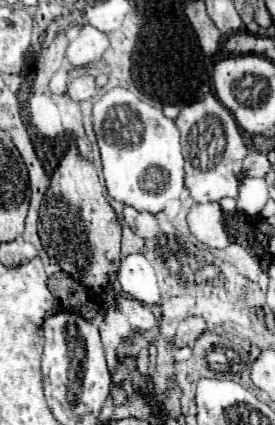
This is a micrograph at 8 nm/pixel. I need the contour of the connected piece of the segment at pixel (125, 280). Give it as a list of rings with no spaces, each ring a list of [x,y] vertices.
[[[129,254],[121,258],[117,280],[129,296],[133,296],[139,302],[155,304],[159,302],[159,288],[153,266],[147,262],[143,254]]]

